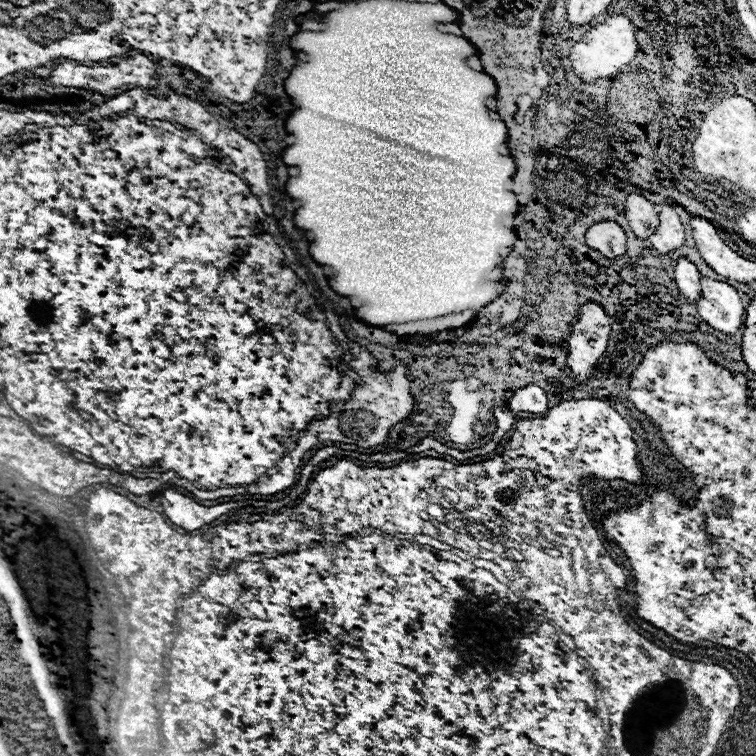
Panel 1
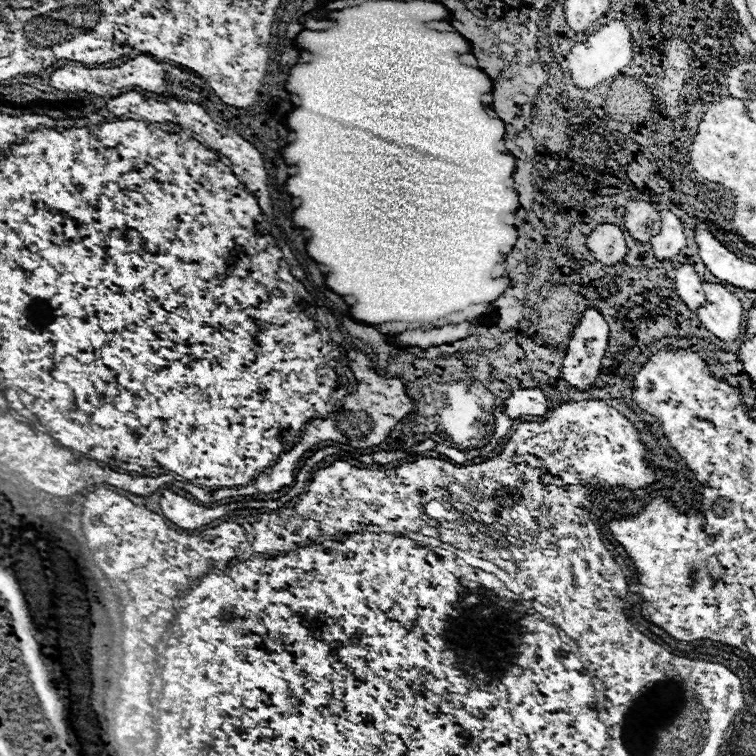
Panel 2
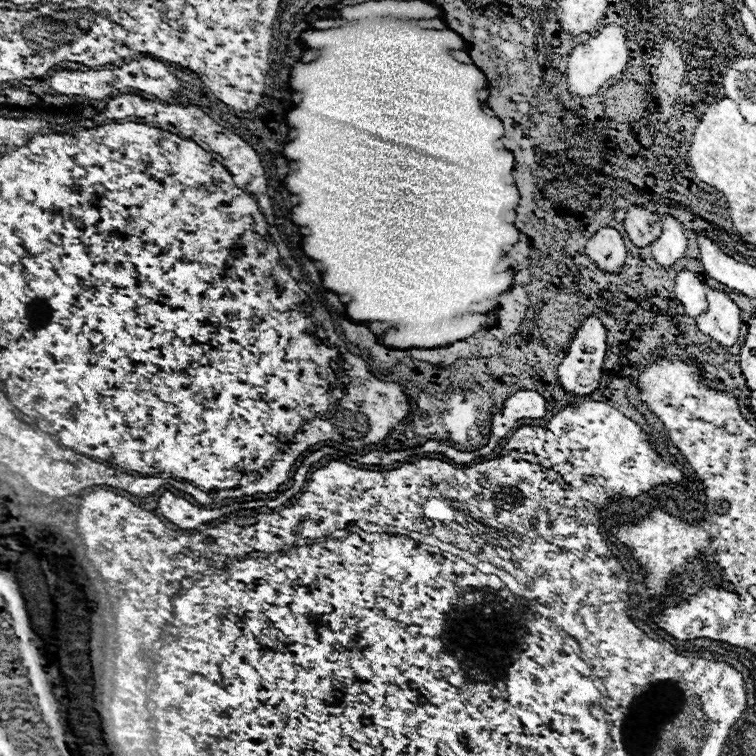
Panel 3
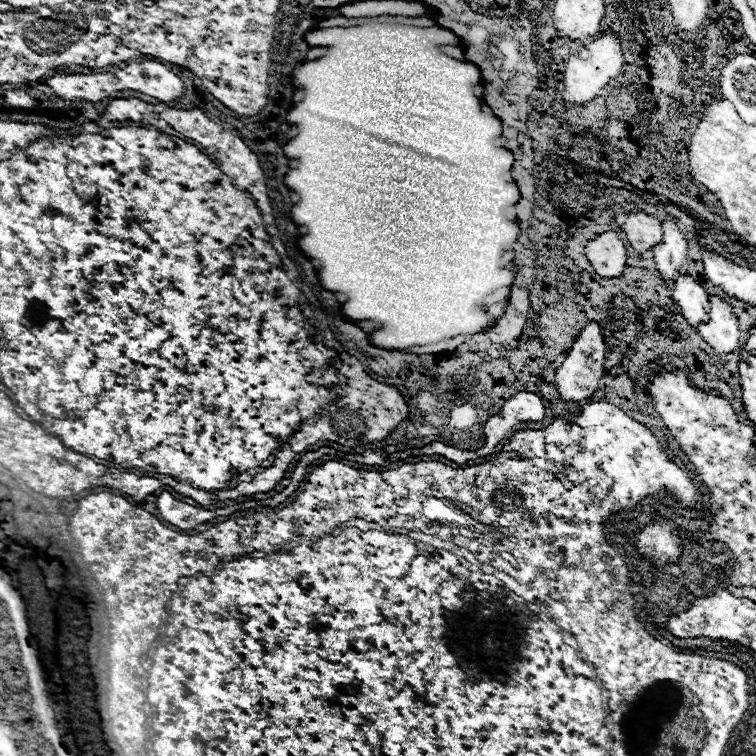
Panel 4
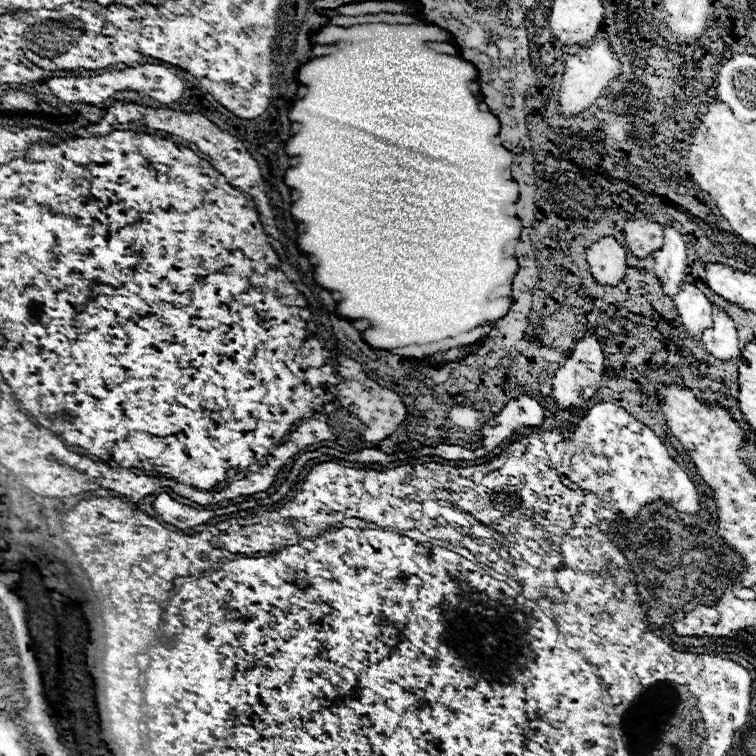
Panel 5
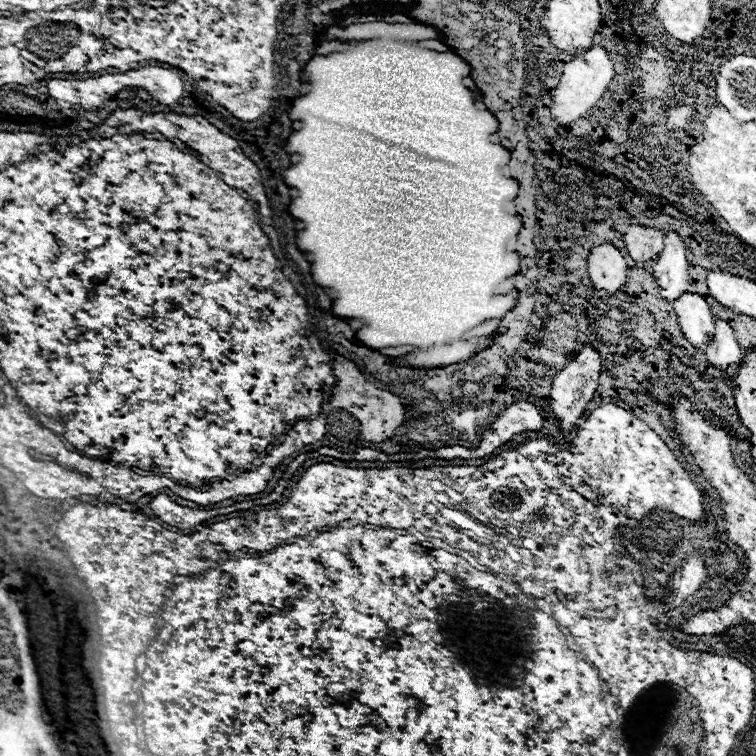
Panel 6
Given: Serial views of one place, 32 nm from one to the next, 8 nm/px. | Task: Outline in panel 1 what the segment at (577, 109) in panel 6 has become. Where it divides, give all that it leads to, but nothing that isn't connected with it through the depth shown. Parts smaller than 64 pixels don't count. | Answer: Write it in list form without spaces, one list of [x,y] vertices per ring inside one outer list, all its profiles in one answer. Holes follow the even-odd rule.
[[[614,14],[606,18],[604,22],[596,24],[590,32],[586,32],[582,40],[576,42],[576,46],[572,48],[570,58],[572,58],[574,70],[586,82],[594,82],[596,78],[610,76],[612,72],[618,72],[624,66],[628,66],[630,60],[636,56],[636,52],[638,52],[638,42],[636,42],[636,30],[634,30],[632,20],[626,14]]]

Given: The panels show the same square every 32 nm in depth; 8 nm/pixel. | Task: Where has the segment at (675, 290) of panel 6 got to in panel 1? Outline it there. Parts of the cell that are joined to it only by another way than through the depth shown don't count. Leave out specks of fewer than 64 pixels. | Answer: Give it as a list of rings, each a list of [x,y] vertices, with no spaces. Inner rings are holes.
[[[658,204],[658,220],[660,224],[656,226],[656,234],[652,234],[650,242],[662,254],[674,252],[684,244],[684,224],[676,210],[668,204]]]

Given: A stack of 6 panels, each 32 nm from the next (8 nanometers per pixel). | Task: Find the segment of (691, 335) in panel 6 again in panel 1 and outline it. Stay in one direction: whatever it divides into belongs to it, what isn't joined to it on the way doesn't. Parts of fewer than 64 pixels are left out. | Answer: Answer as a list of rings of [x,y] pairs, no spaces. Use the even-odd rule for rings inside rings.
[[[678,258],[676,262],[676,284],[684,296],[698,302],[700,298],[700,272],[696,264],[692,264],[688,258]]]

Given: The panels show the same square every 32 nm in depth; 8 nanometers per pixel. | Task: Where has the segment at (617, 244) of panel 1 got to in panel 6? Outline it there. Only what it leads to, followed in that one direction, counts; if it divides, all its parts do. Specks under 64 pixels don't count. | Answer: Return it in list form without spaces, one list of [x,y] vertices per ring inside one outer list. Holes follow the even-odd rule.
[[[610,240],[594,246],[588,254],[588,272],[596,288],[610,292],[618,290],[626,282],[626,270],[624,254]]]

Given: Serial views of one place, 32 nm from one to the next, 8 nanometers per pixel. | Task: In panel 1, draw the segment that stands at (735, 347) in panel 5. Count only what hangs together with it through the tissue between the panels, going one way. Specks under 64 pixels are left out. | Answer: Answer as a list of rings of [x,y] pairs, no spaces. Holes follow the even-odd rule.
[[[706,276],[700,278],[700,284],[702,298],[698,300],[698,314],[716,334],[734,334],[742,326],[746,312],[738,290],[726,280],[712,280]]]

